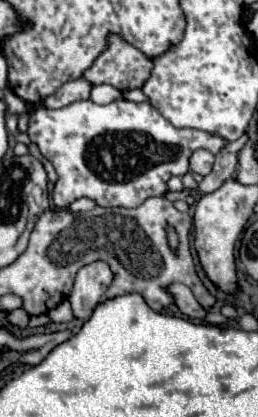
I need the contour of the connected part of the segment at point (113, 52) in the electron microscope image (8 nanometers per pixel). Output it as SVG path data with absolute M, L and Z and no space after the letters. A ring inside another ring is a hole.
M111 36L111 44L107 52L95 60L95 64L83 74L85 80L91 80L93 84L111 84L119 90L127 88L141 88L145 80L139 78L137 64L151 64L145 56L137 60L137 50L131 48L125 40L119 40L119 36Z

